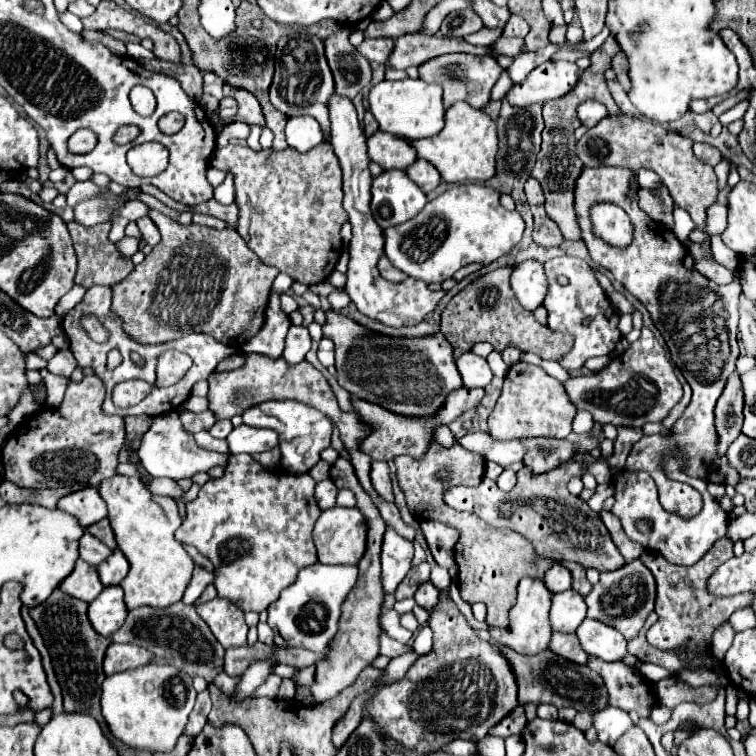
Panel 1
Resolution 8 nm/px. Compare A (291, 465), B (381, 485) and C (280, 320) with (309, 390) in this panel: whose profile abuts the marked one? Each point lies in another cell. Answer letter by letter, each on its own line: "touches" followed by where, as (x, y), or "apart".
A: touches (295, 401)
B: touches (373, 486)
C: touches (265, 355)

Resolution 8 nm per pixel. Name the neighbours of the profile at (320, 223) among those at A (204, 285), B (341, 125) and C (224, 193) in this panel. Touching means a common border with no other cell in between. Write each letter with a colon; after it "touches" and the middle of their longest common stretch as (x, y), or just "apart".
A: touches (254, 251)
B: touches (341, 181)
C: touches (234, 184)

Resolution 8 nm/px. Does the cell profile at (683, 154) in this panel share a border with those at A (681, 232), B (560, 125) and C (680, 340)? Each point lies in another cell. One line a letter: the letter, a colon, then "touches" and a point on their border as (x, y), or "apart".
A: touches (687, 213)
B: touches (577, 155)
C: touches (612, 166)

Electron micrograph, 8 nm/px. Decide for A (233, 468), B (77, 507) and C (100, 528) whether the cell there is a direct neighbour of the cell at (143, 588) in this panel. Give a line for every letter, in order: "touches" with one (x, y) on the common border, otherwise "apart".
A: touches (175, 532)
B: touches (103, 500)
C: touches (112, 532)

